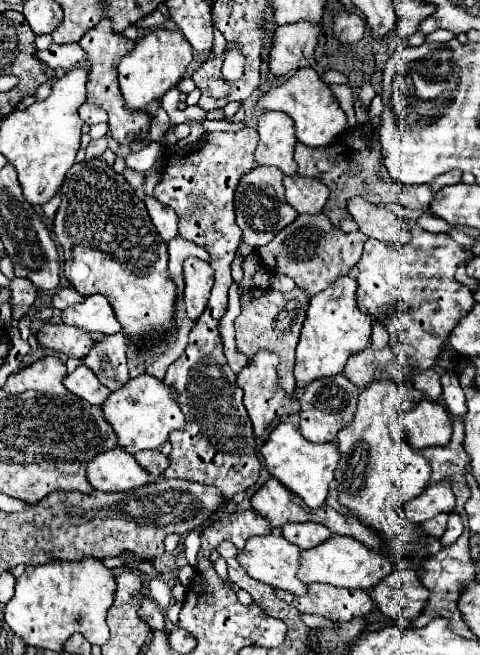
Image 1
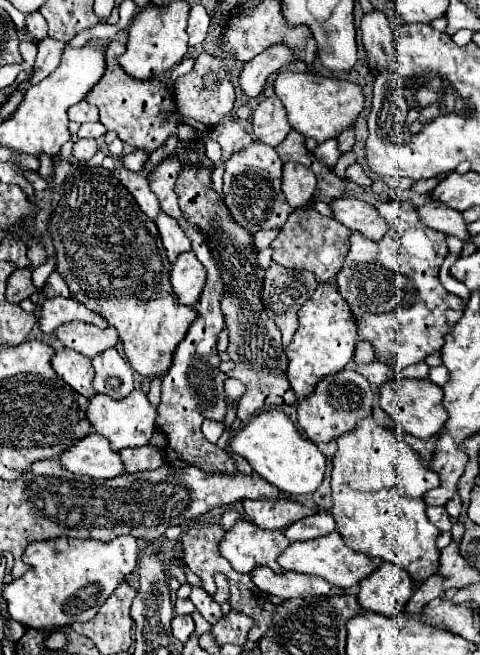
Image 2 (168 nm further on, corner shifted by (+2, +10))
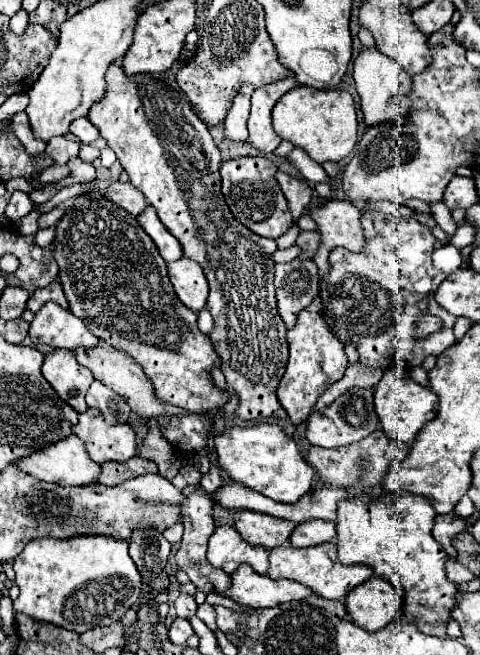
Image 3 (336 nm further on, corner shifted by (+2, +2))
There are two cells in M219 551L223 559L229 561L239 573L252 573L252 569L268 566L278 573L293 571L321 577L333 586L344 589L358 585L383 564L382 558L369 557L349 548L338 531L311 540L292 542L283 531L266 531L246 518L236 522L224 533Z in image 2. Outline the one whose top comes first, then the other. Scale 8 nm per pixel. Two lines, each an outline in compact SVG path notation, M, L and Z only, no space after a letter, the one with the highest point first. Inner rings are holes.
M245 518L236 522L224 533L224 538L219 543L219 551L223 559L229 561L236 572L252 573L252 569L268 566L275 572L283 573L284 568L280 566L278 558L289 548L291 543L292 541L287 539L283 531L266 531L264 528L256 527L254 523Z
M333 531L323 537L292 542L289 548L279 556L278 562L284 568L284 571L300 572L321 577L335 587L346 589L356 584L358 585L363 578L375 572L383 564L383 559L369 557L361 552L352 550L345 545L344 538L341 537L339 532Z

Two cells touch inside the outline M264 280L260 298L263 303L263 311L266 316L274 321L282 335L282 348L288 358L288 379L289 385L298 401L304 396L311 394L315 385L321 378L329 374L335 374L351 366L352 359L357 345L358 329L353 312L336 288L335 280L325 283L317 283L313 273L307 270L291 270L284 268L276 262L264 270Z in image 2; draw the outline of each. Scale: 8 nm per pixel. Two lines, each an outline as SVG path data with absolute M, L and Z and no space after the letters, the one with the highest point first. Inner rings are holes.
M272 262L269 268L264 271L264 280L260 294L263 311L266 316L274 321L280 330L282 335L282 348L286 349L291 344L295 331L297 330L299 310L313 296L318 283L315 281L312 272L307 270L291 270L290 268L280 266L276 262Z
M335 280L318 283L313 296L301 306L298 313L297 330L289 347L284 349L285 355L288 358L287 374L289 385L291 385L293 392L295 392L298 401L301 401L304 396L311 394L321 378L329 374L335 374L335 372L351 366L358 339L355 317L353 316L349 303L340 296L339 290L336 288Z

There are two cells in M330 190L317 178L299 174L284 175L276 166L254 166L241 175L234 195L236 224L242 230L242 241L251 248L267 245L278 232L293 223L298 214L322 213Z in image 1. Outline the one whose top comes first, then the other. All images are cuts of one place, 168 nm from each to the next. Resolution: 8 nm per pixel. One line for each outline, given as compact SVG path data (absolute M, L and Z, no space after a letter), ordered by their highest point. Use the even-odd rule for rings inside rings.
M254 166L247 174L241 175L234 195L236 224L242 230L242 241L251 248L267 245L278 232L293 223L298 212L285 199L282 184L283 172L276 166Z
M295 173L284 175L282 184L286 201L298 214L322 213L330 190L321 180Z

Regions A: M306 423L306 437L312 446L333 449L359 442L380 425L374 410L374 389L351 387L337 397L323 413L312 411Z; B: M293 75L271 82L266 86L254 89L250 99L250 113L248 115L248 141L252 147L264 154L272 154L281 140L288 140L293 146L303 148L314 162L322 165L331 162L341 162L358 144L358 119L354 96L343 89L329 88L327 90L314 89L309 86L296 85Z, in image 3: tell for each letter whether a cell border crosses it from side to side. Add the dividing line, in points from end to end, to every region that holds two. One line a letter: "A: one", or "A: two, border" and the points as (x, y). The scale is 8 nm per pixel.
A: one
B: two, border (295, 84), (274, 104), (271, 111), (272, 128), (282, 138)

